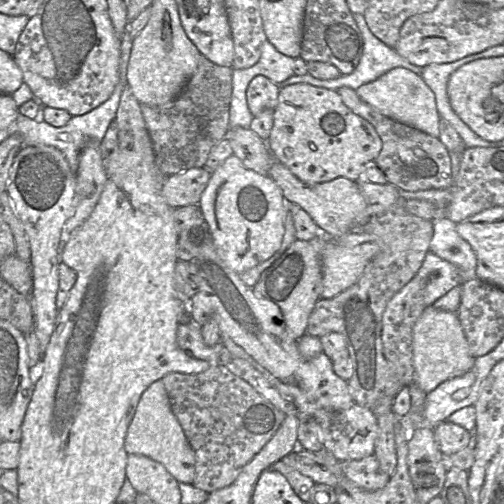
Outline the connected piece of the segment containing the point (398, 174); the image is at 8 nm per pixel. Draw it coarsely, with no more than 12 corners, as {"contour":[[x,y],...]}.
{"contour":[[349,87],[344,104],[376,129],[375,159],[404,191],[452,186],[439,138],[397,122]]}

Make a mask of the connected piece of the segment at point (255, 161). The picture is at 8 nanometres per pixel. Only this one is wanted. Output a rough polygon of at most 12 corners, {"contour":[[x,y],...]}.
{"contour":[[230,128],[226,137],[245,168],[268,176],[273,156],[249,128]]}

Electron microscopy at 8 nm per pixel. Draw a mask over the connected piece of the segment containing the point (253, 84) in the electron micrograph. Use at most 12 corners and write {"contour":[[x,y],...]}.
{"contour":[[262,75],[246,89],[247,106],[256,117],[274,110],[279,85]]}

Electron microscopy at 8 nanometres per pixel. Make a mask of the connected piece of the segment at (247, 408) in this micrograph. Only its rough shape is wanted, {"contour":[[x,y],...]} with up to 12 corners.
{"contour":[[218,364],[161,379],[195,454],[232,484],[286,414]]}

